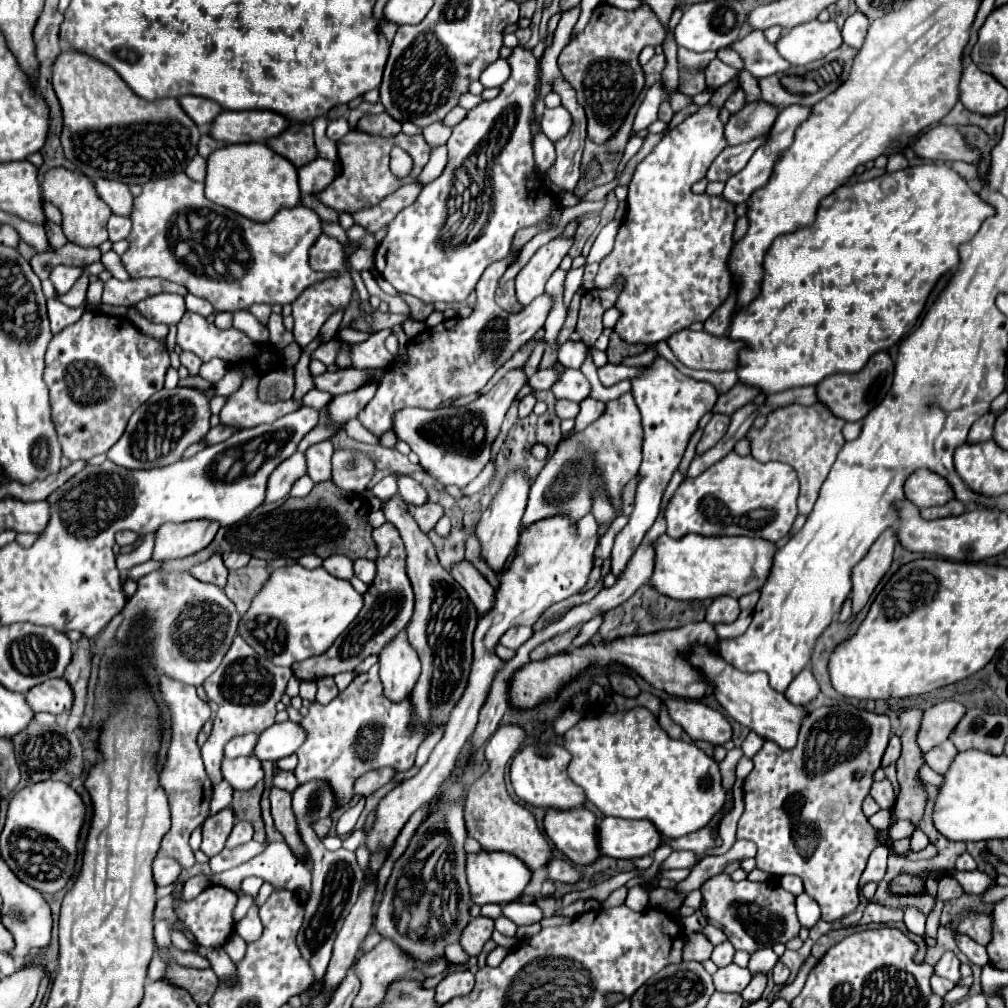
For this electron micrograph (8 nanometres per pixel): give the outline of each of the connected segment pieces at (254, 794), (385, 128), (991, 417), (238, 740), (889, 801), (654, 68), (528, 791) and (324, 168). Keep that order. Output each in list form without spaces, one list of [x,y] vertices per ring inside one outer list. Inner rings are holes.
[[[258,782],[252,790],[246,792],[234,792],[232,796],[232,810],[236,814],[236,818],[248,820],[254,826],[254,840],[256,842],[264,842],[266,834],[264,834],[264,822],[262,822],[262,814],[260,814],[260,796],[262,796],[262,788],[264,784]]]
[[[386,112],[378,114],[378,116],[366,116],[358,122],[358,128],[372,134],[372,136],[396,136],[402,132],[402,126],[388,116]]]
[[[986,412],[980,420],[976,420],[968,432],[968,442],[984,442],[992,438],[992,428],[996,422],[996,412]]]
[[[244,734],[244,736],[234,736],[232,740],[228,740],[226,748],[224,748],[224,756],[228,758],[236,758],[236,756],[250,756],[254,746],[256,746],[258,736],[256,734]]]
[[[890,780],[874,782],[874,784],[872,784],[872,790],[870,790],[870,796],[878,802],[880,808],[892,808],[894,802],[896,802],[896,794],[894,794],[894,790],[892,790]]]
[[[656,54],[656,56],[644,66],[644,72],[646,72],[646,74],[652,74],[652,72],[660,74],[660,72],[664,70],[664,66],[666,66],[666,58],[664,58],[664,54]]]
[[[528,744],[528,746],[524,746],[512,758],[512,764],[510,764],[510,778],[512,778],[516,796],[538,808],[570,810],[570,808],[582,806],[586,802],[586,796],[584,796],[582,788],[572,784],[572,780],[566,774],[570,760],[572,760],[570,752],[566,748],[562,748],[560,744]]]
[[[316,158],[312,164],[304,164],[298,168],[298,184],[302,194],[316,194],[324,190],[334,180],[334,162]]]

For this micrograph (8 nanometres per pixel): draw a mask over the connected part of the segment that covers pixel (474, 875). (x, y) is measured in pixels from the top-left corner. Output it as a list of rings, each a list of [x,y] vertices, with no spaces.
[[[480,850],[476,854],[466,854],[466,880],[470,886],[470,896],[480,906],[516,902],[530,882],[530,876],[532,872],[524,866],[524,862],[508,852]]]

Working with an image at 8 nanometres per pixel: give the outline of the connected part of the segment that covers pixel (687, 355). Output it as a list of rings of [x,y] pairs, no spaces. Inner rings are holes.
[[[682,330],[676,332],[674,336],[668,338],[668,346],[672,348],[672,352],[676,354],[676,358],[694,370],[716,370],[716,372],[724,372],[724,370],[734,370],[738,364],[738,352],[746,346],[740,340],[730,340],[728,336],[712,336],[708,332],[690,332],[690,330]]]

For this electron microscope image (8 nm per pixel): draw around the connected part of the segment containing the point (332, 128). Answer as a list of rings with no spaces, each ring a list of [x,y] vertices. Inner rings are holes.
[[[338,116],[338,118],[334,118],[334,120],[328,122],[326,136],[328,136],[330,140],[336,142],[336,140],[340,140],[348,130],[350,130],[350,128],[348,128],[348,120],[346,120],[346,116]]]

